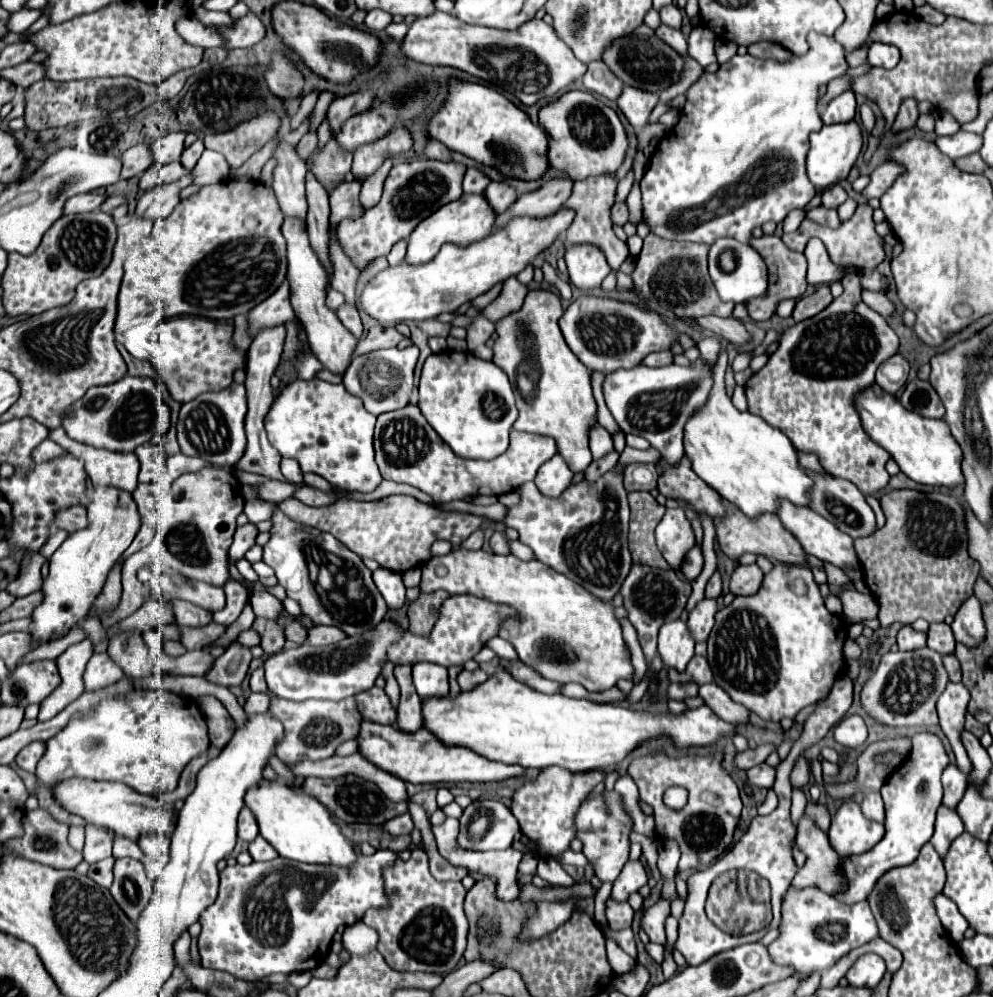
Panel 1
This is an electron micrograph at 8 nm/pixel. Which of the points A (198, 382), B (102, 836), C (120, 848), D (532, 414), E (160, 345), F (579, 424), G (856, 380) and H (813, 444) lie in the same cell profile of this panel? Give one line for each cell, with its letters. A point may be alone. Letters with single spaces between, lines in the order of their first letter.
A E
B
C
D F
G H

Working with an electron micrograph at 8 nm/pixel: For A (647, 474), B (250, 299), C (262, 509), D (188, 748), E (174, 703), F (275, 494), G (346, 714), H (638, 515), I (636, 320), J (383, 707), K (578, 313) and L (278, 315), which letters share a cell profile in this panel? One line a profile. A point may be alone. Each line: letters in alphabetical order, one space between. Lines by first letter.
A
B
C
D E
F
G
H
I K
J
L

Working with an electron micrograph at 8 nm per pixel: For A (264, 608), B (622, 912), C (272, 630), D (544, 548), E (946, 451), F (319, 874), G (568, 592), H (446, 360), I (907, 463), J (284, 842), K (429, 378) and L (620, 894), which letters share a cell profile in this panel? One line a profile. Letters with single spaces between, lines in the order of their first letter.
A
B
C
D
E I
F
G
H K
J
L

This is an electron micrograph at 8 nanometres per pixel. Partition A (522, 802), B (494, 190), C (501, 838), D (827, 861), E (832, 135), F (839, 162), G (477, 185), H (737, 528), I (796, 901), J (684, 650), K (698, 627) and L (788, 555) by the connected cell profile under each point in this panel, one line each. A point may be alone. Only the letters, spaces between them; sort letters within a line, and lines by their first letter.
A
B
C
D
E F
G
H L
I
J
K

